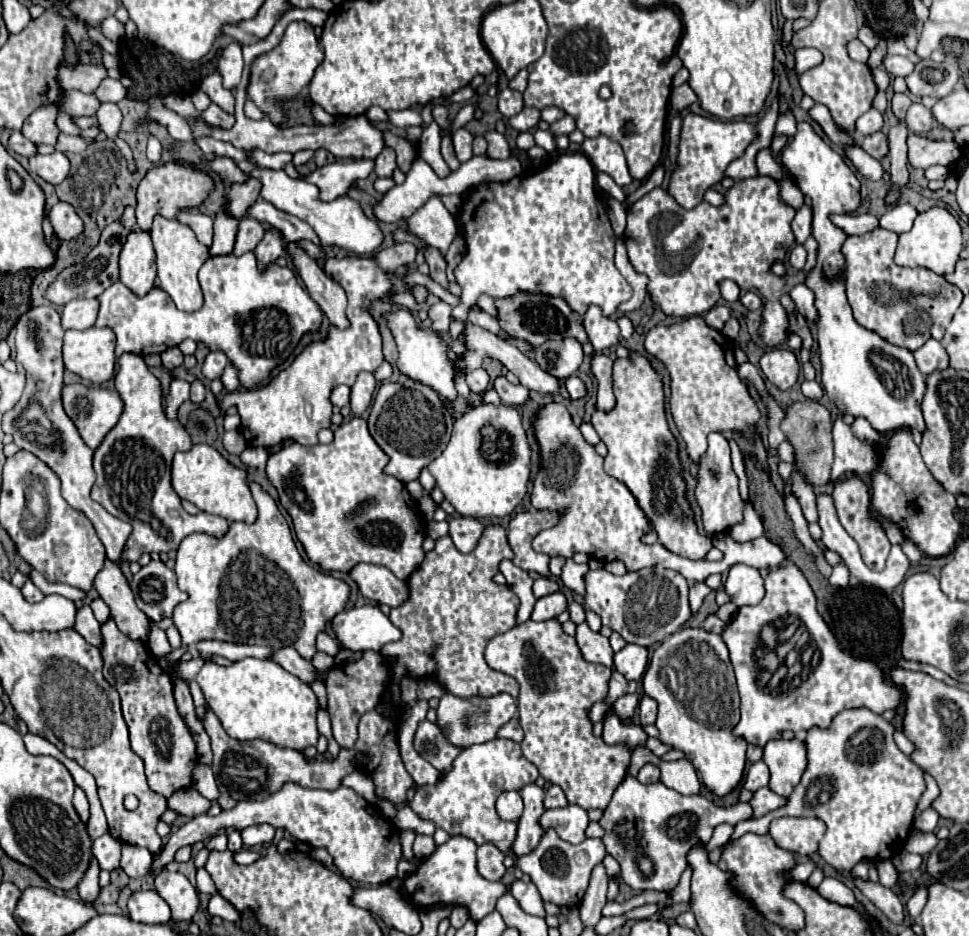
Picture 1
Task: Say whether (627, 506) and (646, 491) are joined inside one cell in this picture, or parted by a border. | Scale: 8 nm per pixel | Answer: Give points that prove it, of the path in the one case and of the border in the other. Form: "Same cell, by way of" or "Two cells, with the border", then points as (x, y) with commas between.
Two cells, with the border (604, 458), (604, 471), (624, 483), (630, 489), (632, 495), (638, 500), (639, 506), (646, 512), (647, 518), (653, 523), (654, 531)

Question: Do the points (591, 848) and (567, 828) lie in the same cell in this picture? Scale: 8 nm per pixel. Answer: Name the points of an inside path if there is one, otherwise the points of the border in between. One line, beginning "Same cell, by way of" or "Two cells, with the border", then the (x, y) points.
Two cells, with the border (545, 830), (553, 827), (560, 836), (560, 839), (573, 844), (583, 843), (587, 838)

